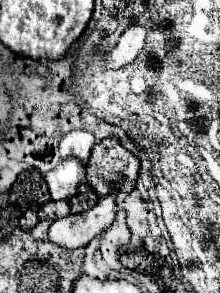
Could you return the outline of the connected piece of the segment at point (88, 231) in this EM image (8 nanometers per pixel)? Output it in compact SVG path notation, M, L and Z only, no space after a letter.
M115 195L101 197L99 203L85 213L55 219L49 227L49 239L65 249L85 247L91 239L95 239L99 233L111 227L115 215L117 215Z

